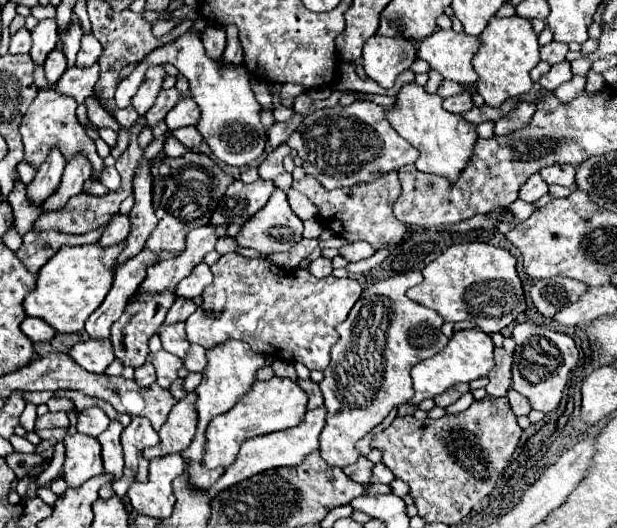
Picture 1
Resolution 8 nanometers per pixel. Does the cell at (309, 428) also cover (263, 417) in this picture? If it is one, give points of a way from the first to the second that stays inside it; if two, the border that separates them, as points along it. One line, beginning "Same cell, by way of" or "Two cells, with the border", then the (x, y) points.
Two cells, with the border (234, 463), (243, 442), (251, 438), (257, 438), (260, 435), (273, 434), (274, 431), (289, 430), (290, 427), (298, 426), (302, 422), (307, 410)

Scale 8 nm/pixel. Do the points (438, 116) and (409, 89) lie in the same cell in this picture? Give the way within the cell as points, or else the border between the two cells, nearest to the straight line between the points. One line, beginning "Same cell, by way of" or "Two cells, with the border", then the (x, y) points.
Same cell, by way of (438, 114)

